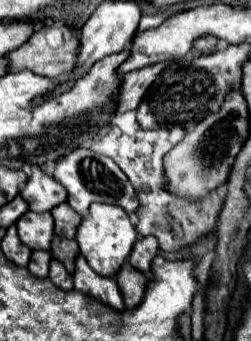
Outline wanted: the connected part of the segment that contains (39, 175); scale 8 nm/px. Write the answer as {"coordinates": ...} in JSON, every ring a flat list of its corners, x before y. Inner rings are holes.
{"coordinates":[[34,165,30,179,20,189,20,197,28,203,30,211,44,213,50,211,54,205,66,201,66,191,62,191,62,185,58,185,58,181,54,181,50,175]]}

